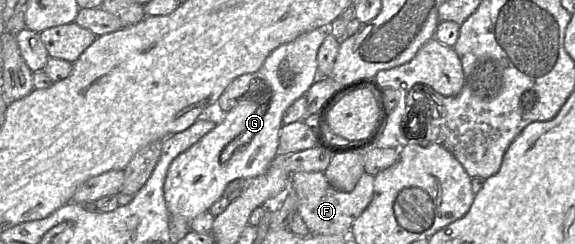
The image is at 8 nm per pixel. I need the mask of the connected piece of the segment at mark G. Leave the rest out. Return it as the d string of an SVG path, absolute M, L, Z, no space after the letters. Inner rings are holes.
M319 27L284 43L273 50L257 72L268 86L264 100L246 99L233 109L222 114L217 125L198 142L179 154L170 164L163 186L164 199L170 216L180 216L191 221L223 197L226 185L238 178L254 179L263 175L278 154L279 135L283 126L282 117L287 108L299 97L304 96L318 74L318 50L328 34L328 27Z

